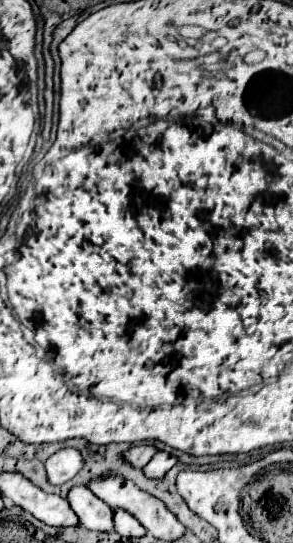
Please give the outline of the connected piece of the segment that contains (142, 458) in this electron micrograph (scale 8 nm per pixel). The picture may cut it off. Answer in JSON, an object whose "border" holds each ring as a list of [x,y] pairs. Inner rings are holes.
{"border":[[[135,445],[125,453],[125,459],[133,465],[133,467],[145,467],[153,455],[157,453],[155,445]]]}

